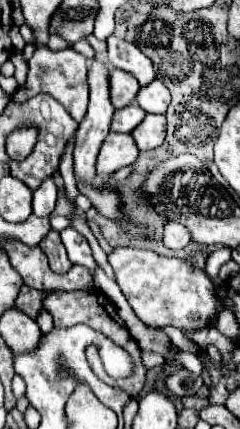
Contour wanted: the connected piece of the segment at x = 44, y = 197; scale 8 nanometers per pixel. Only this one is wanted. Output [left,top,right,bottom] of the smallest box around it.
[32,179,56,217]

